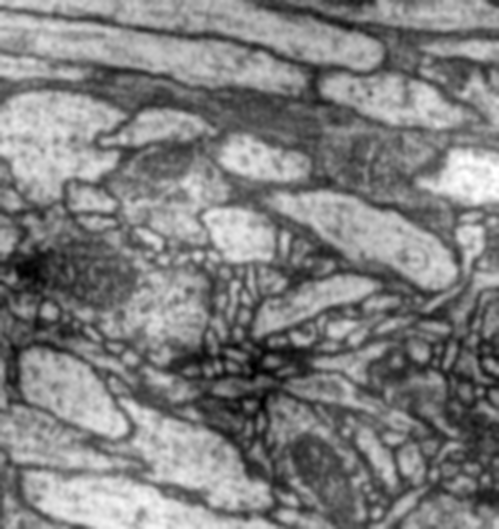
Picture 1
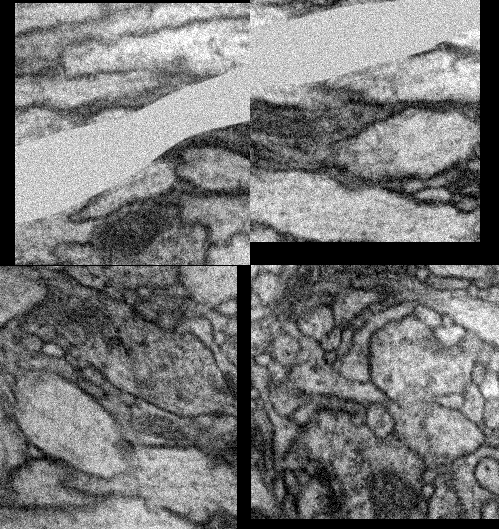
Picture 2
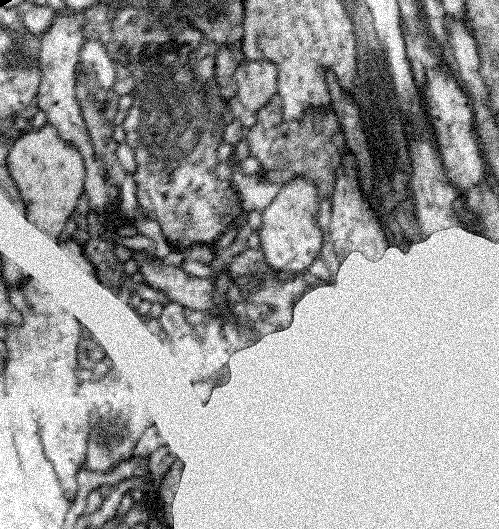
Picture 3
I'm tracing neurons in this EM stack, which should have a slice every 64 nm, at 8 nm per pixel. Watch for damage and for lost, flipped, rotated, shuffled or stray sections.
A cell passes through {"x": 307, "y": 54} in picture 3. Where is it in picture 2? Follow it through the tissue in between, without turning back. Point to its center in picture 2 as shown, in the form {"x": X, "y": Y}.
{"x": 19, "y": 230}

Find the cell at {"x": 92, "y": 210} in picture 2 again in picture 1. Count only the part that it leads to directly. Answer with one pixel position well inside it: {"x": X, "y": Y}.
{"x": 152, "y": 125}

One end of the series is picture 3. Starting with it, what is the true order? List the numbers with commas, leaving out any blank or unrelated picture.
3, 1, 2

